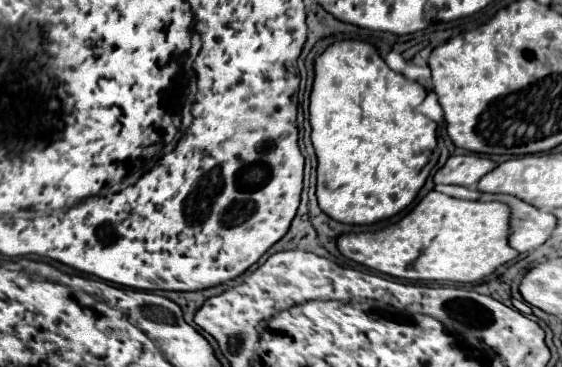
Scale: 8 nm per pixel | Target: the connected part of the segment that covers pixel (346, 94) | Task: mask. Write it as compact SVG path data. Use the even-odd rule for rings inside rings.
M340 41L316 57L310 139L318 159L316 199L330 219L374 225L398 215L416 199L430 175L422 169L436 149L436 123L418 111L424 99L426 91L394 73L368 43Z

